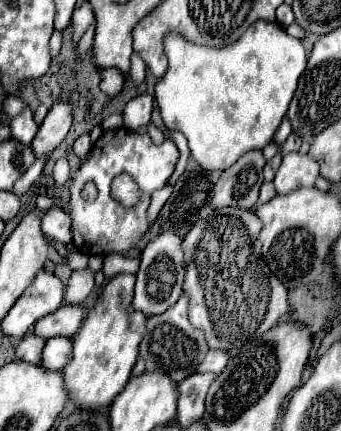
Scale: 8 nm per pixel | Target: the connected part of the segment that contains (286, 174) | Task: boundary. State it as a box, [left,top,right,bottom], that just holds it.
[273,151,319,193]

